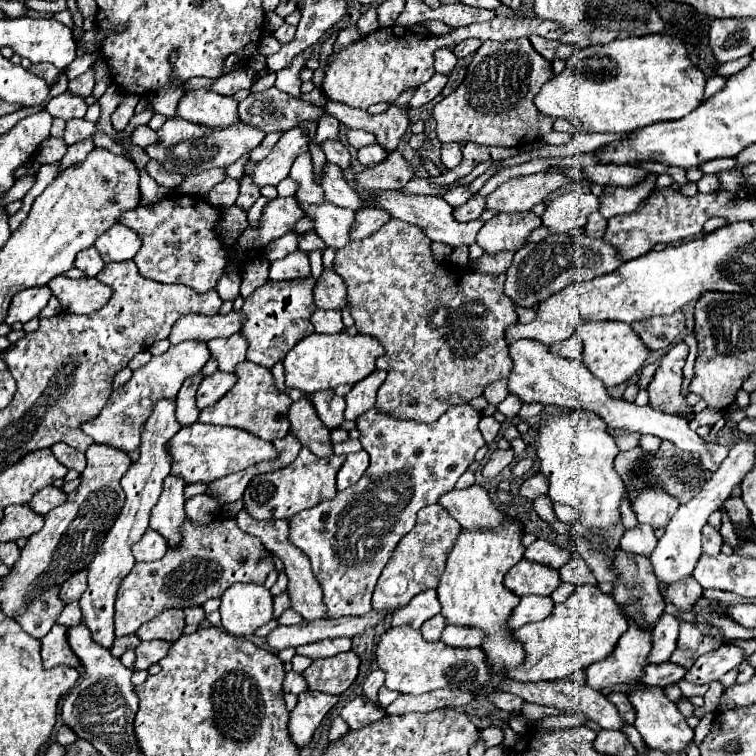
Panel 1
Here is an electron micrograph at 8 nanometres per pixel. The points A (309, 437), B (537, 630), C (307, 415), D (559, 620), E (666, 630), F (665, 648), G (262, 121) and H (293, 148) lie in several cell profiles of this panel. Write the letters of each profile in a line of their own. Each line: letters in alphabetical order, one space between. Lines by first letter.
A C
B D
E F
G
H

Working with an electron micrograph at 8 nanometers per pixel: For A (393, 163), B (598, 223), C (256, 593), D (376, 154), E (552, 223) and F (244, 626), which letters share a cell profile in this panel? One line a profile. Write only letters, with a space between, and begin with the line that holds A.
A
B
C F
D
E

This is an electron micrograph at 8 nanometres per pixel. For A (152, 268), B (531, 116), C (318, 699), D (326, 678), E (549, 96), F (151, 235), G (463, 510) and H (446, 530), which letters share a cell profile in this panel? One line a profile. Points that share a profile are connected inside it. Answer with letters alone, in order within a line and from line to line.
A F
B
C
D
E
G
H

